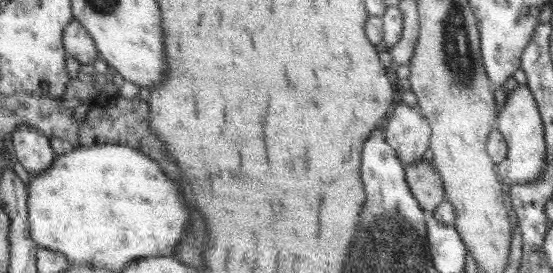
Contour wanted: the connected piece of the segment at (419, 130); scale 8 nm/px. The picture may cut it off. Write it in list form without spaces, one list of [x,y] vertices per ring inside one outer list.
[[[398,100],[392,118],[384,127],[387,142],[398,152],[404,163],[422,161],[420,157],[428,149],[430,121],[416,108]]]

